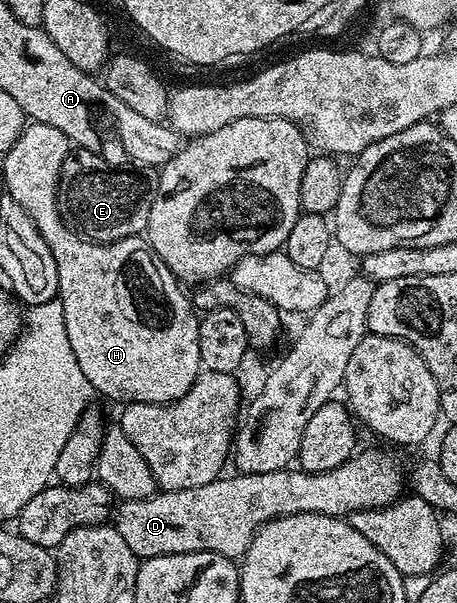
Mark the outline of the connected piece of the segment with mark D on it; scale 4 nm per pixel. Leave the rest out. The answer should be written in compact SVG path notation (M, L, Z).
M362 451L350 456L344 465L336 465L336 469L328 469L324 473L312 473L301 469L287 469L272 473L256 473L243 475L234 473L231 479L219 477L208 485L200 485L196 489L176 489L175 491L159 490L147 499L127 499L116 507L116 526L120 537L137 555L139 560L151 559L157 555L179 555L189 551L207 551L220 553L224 557L238 561L245 555L248 545L252 545L254 532L262 524L279 519L285 515L296 513L320 513L321 515L349 516L352 511L386 507L395 503L403 494L404 471L390 455L382 451Z

